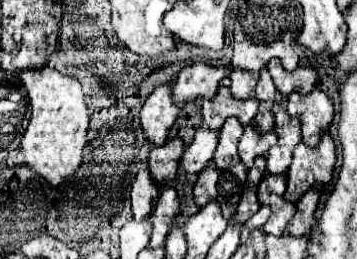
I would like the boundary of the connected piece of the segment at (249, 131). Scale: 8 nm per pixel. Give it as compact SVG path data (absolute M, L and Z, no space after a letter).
M250 124L244 128L244 134L240 138L238 156L250 168L252 160L260 154L266 154L270 150L270 146L274 146L274 144L276 144L276 132L258 132L256 126Z

